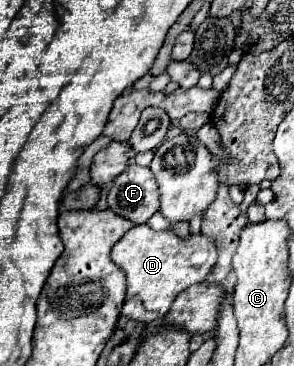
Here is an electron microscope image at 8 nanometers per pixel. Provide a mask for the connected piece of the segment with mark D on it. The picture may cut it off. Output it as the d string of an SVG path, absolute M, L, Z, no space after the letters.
M138 225L126 231L112 247L112 261L126 275L126 301L122 315L132 321L152 323L164 317L180 291L206 279L216 263L216 247L214 241L204 235L192 235L188 241L182 241L170 229L152 231L148 225Z

